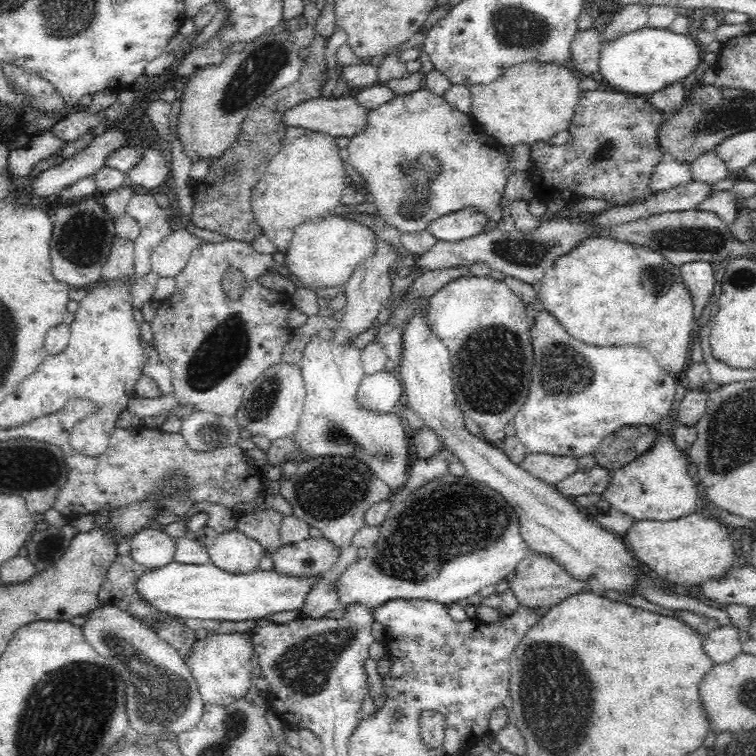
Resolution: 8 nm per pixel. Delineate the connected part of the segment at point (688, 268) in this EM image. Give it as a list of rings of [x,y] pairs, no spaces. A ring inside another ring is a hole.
[[[694,260],[680,265],[679,269],[692,295],[694,320],[706,317],[708,314],[706,304],[713,294],[712,289],[716,282],[713,268],[706,261]]]

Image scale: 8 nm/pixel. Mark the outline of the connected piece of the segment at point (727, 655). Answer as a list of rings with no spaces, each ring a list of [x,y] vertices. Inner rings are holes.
[[[734,622],[715,628],[703,641],[704,652],[714,664],[730,662],[734,656],[742,652],[741,626]]]

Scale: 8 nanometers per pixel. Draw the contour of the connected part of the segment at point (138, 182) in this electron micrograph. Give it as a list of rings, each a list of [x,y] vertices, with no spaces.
[[[146,148],[134,168],[127,172],[127,180],[143,192],[163,184],[171,175],[170,164],[155,149]]]

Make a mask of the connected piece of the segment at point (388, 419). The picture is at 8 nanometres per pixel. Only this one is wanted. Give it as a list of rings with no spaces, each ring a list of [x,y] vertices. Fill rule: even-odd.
[[[319,331],[316,334],[312,334],[308,338],[303,350],[303,356],[301,358],[300,366],[300,375],[302,375],[302,380],[304,381],[304,386],[306,389],[305,400],[303,404],[303,412],[301,414],[301,419],[299,420],[298,428],[295,430],[295,441],[300,445],[300,449],[304,450],[306,457],[302,457],[299,460],[304,460],[304,458],[313,457],[336,457],[341,455],[344,457],[352,457],[352,459],[360,461],[360,463],[366,464],[366,467],[370,467],[370,471],[381,481],[384,482],[395,494],[399,493],[406,483],[406,466],[408,466],[408,458],[411,455],[410,450],[408,449],[408,444],[406,443],[406,434],[404,433],[404,428],[400,425],[400,414],[397,410],[394,410],[387,414],[380,414],[376,411],[368,411],[364,407],[358,406],[357,400],[354,400],[356,392],[358,390],[359,384],[362,382],[364,376],[363,371],[363,362],[361,361],[361,351],[357,347],[352,346],[351,343],[340,344],[334,339],[334,335],[330,337],[322,337],[319,334]]]

